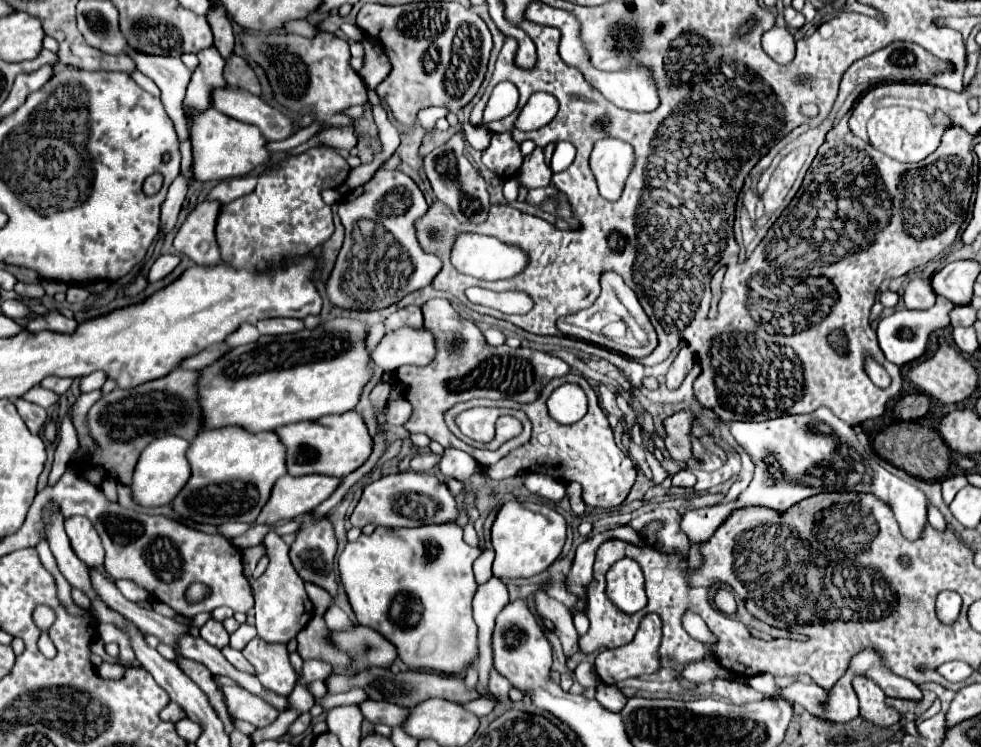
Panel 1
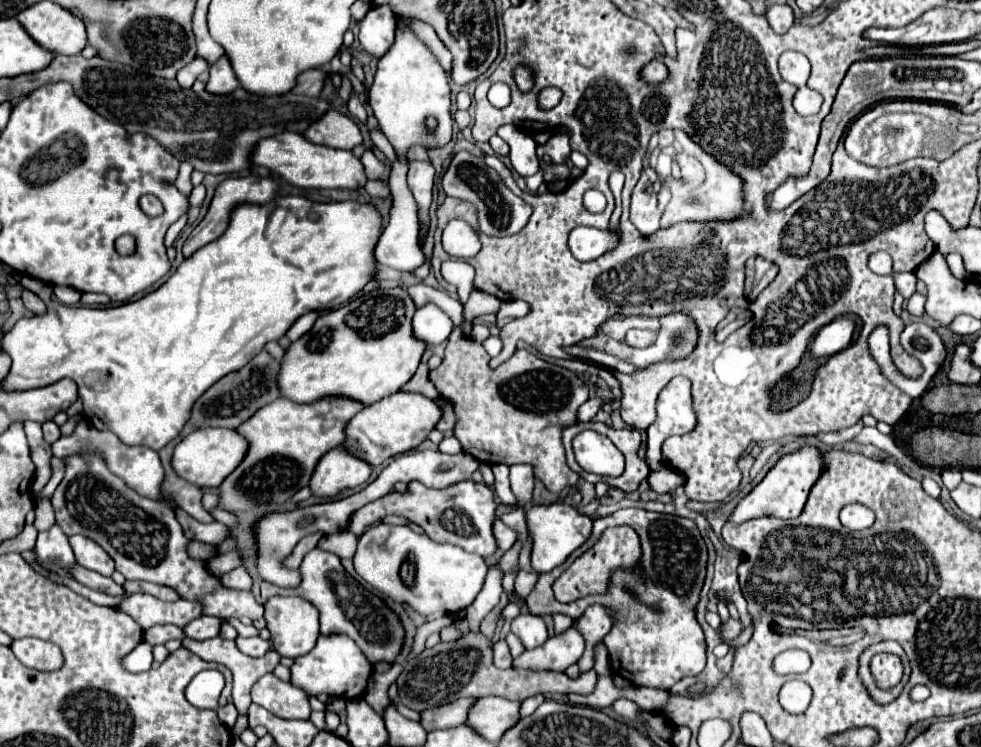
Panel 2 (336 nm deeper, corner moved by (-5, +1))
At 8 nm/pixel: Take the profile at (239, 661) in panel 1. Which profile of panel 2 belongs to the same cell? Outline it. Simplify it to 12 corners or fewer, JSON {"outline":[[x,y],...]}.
{"outline":[[274,673],[252,701],[282,719],[310,719],[310,695]]}

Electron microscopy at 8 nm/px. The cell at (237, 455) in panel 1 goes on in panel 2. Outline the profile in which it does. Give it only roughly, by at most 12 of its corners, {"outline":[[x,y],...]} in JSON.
{"outline":[[280,397],[238,433],[250,453],[218,507],[284,503],[364,403]]}

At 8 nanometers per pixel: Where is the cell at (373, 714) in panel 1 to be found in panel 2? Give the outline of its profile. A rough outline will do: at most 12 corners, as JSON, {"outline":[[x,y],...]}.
{"outline":[[458,699],[422,713],[426,731],[466,723],[476,699]]}

